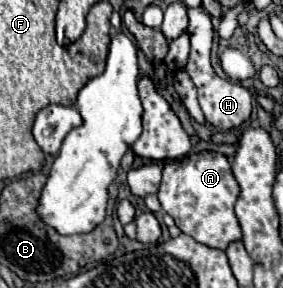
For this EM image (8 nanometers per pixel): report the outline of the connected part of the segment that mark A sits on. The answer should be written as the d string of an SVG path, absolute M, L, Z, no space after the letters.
M197 152L197 154L189 154L185 158L181 158L181 160L175 160L171 164L165 164L161 188L157 192L157 198L163 206L163 210L169 216L173 216L177 228L183 234L191 236L199 244L205 244L209 248L219 248L219 250L225 250L231 242L241 240L241 226L233 212L237 196L239 196L239 184L231 172L231 164L229 164L227 156L221 152Z

